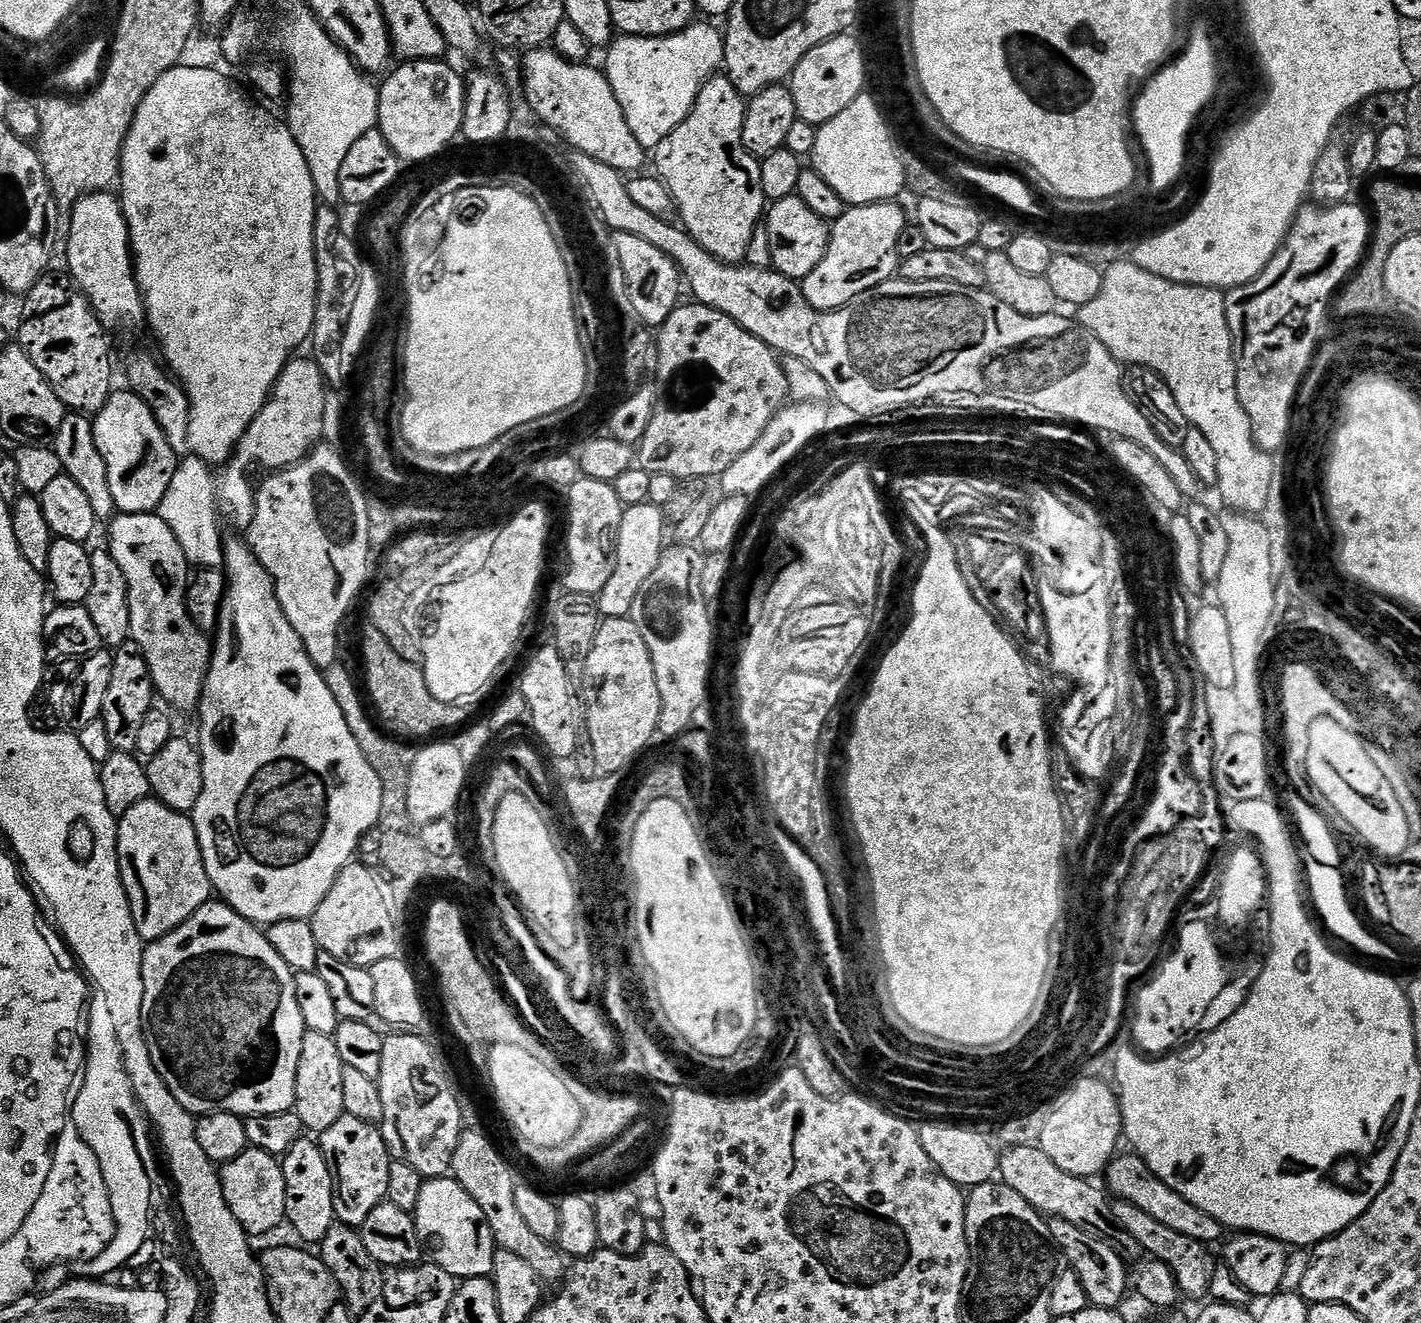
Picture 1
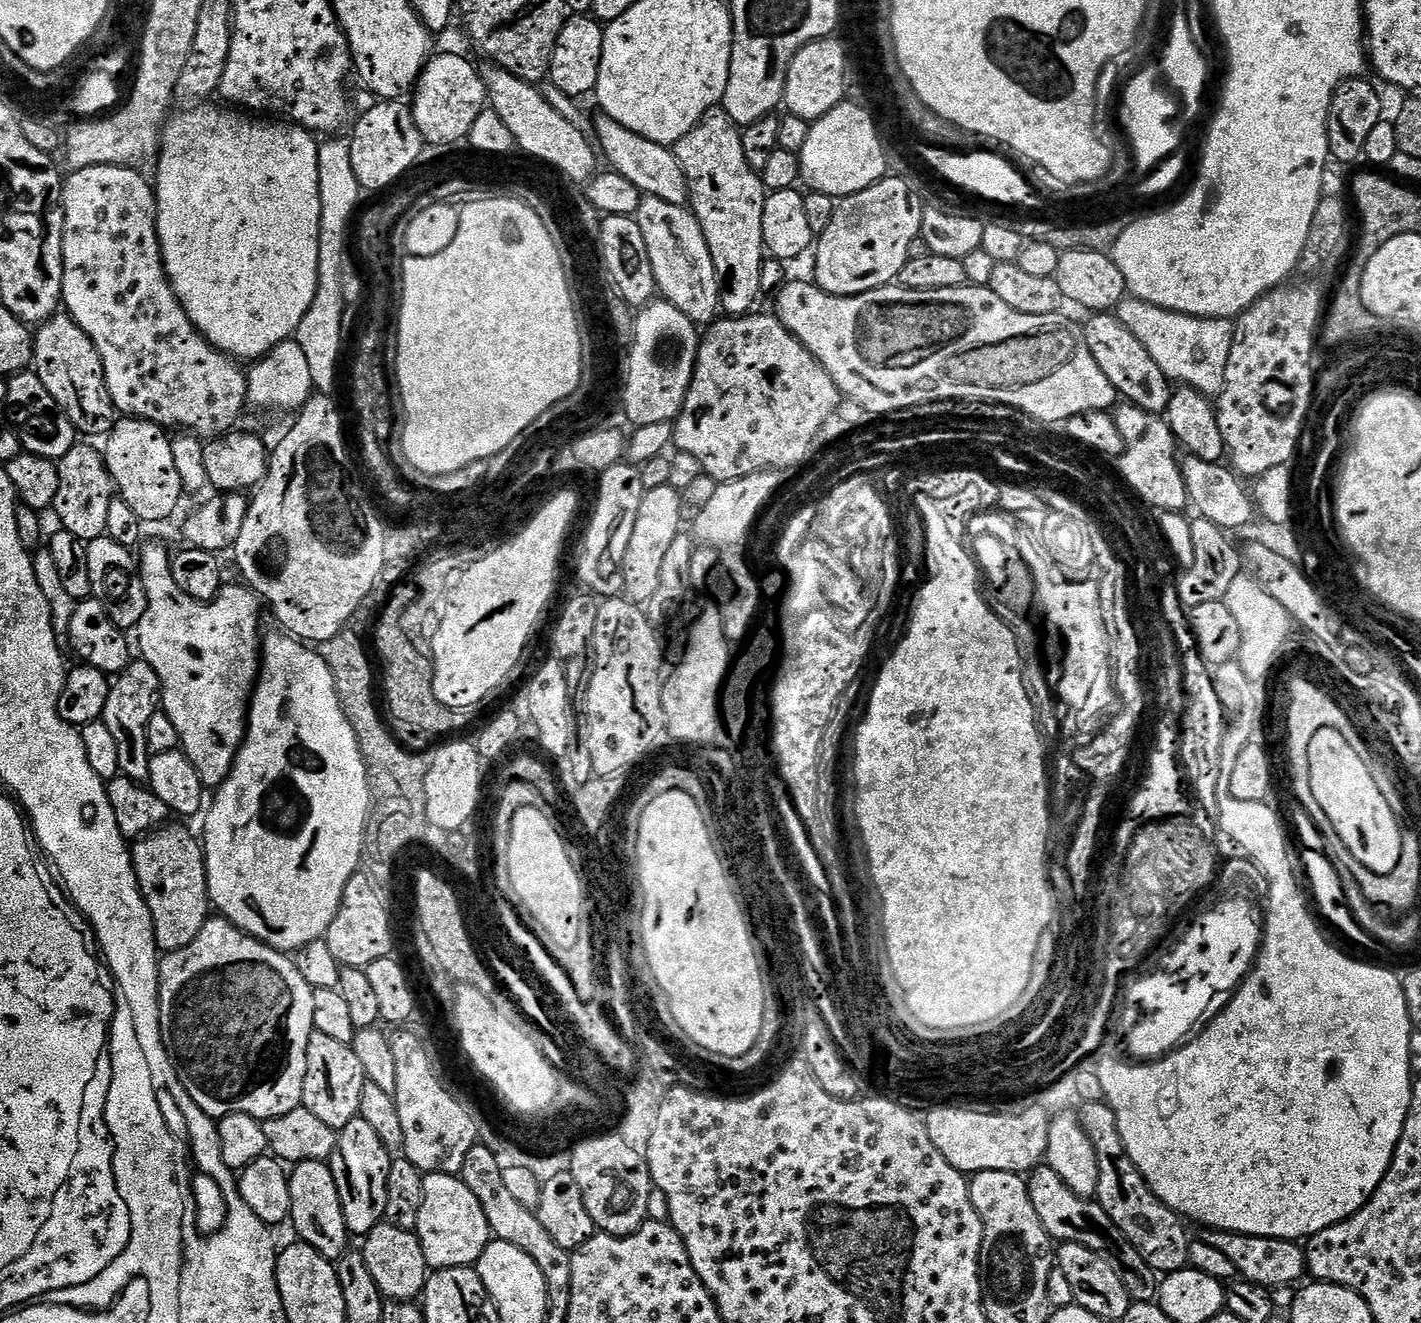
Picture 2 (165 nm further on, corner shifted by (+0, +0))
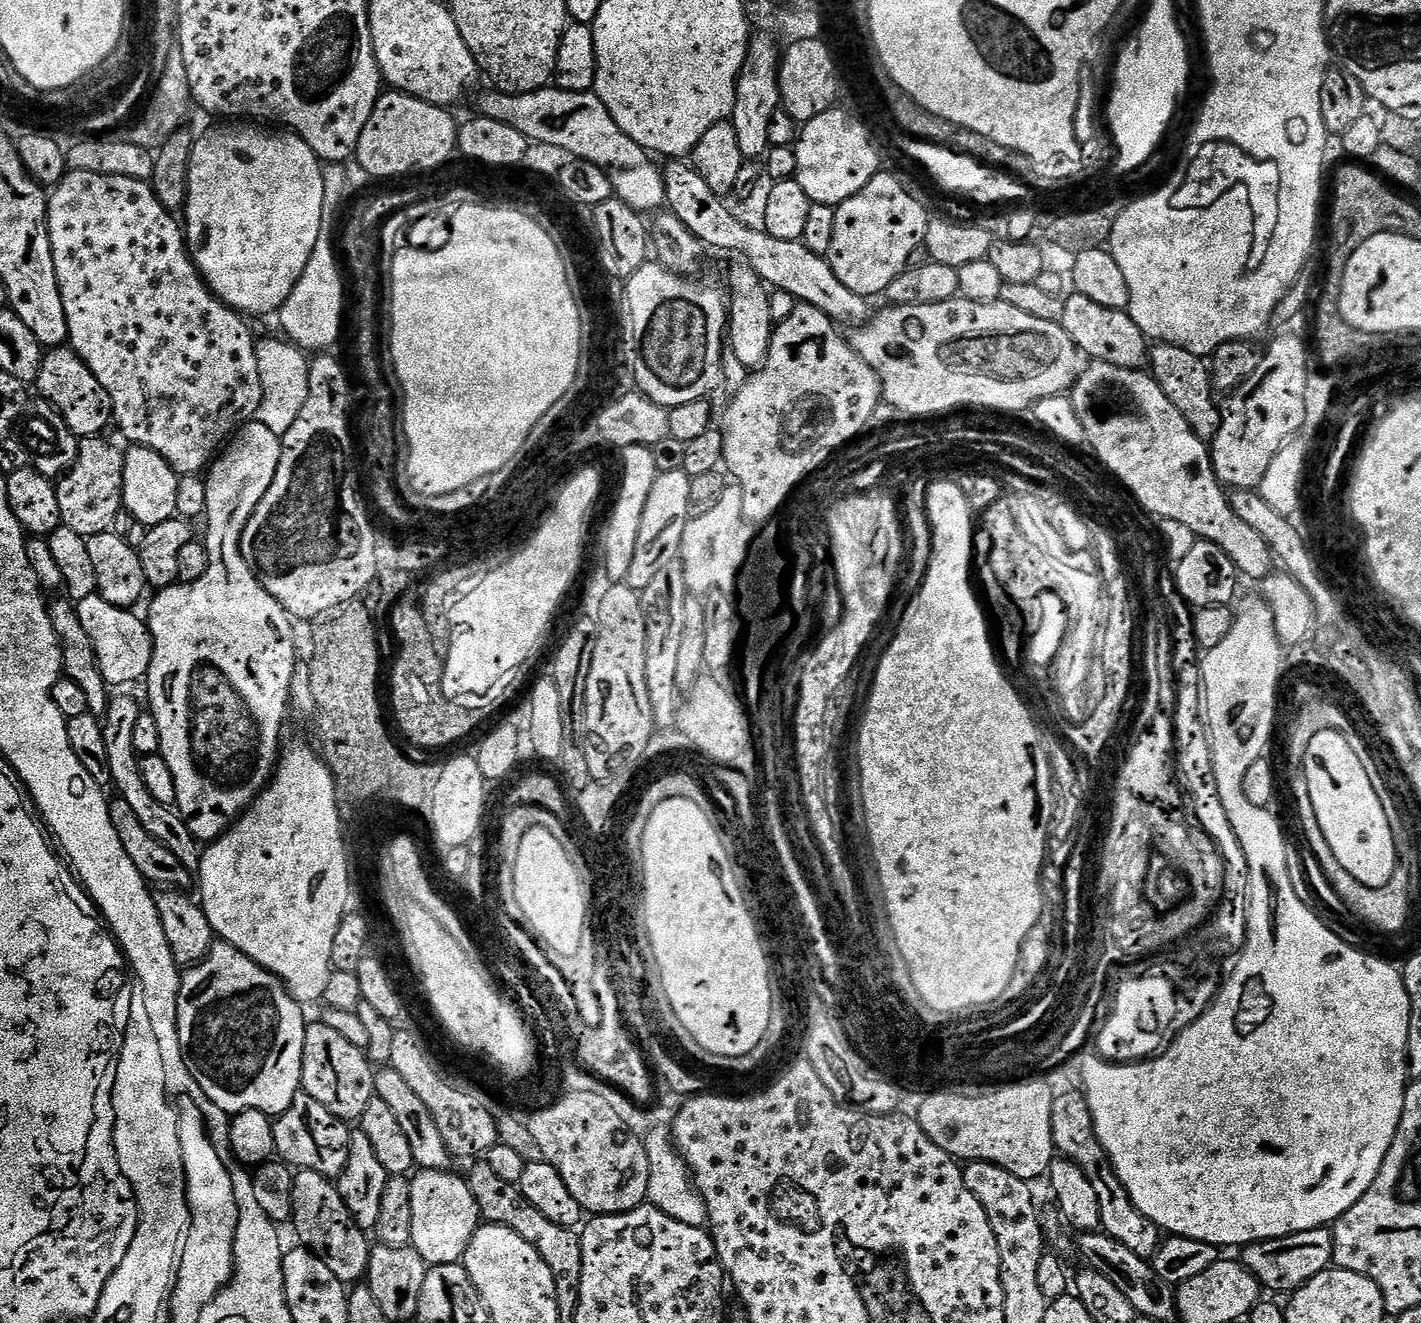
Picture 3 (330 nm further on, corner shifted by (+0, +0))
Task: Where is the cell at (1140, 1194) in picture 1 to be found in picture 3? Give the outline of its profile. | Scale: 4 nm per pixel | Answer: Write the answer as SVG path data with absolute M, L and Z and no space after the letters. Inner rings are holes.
M1325 1226L1314 1230L1302 1230L1282 1238L1259 1240L1253 1244L1245 1244L1242 1248L1242 1263L1250 1274L1269 1293L1276 1291L1295 1292L1310 1278L1325 1272L1332 1264L1334 1254L1334 1238L1331 1227Z

